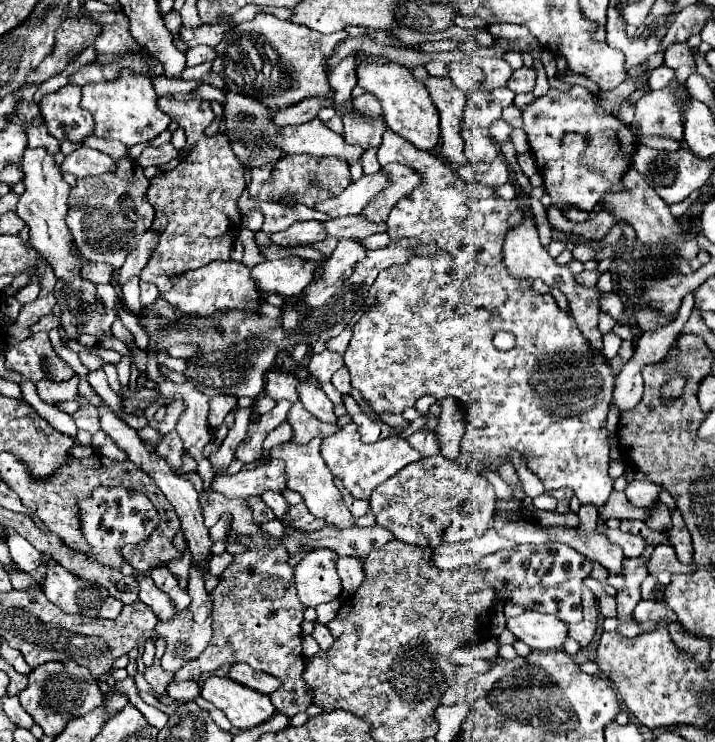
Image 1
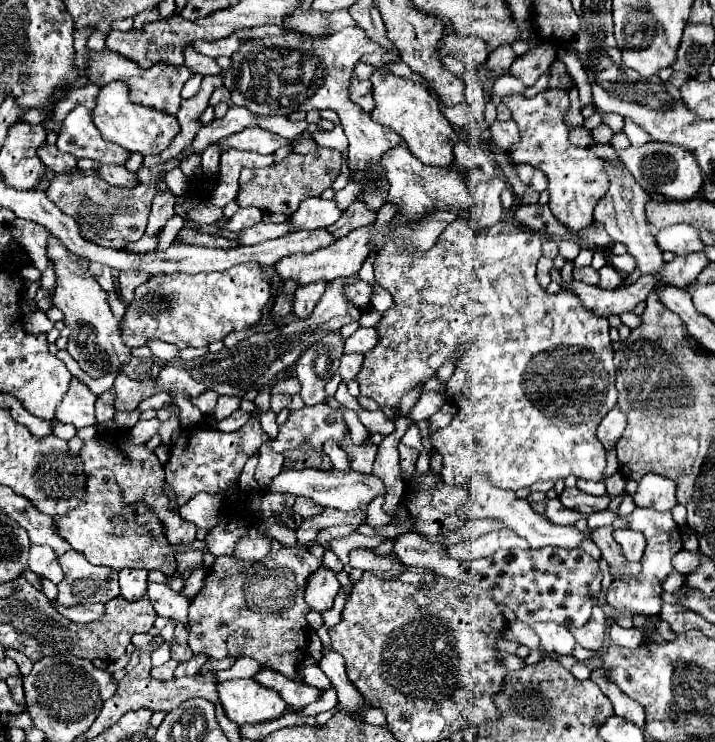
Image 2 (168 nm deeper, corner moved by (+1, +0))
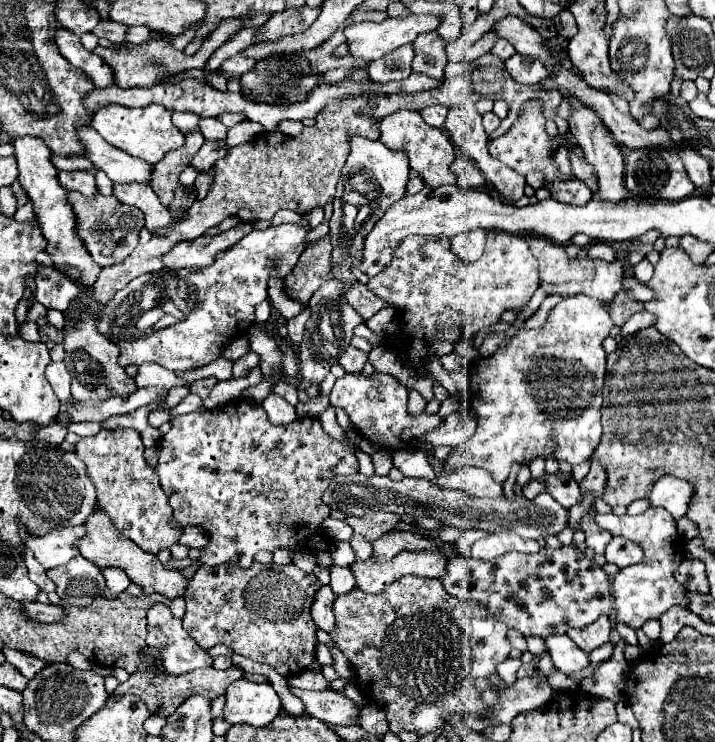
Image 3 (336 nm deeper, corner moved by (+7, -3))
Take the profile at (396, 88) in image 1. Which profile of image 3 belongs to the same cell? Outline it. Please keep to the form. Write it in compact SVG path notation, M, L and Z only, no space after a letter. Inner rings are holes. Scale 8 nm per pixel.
M400 111L400 113L392 113L388 117L384 117L384 121L380 123L380 141L384 145L388 145L388 149L392 151L404 151L410 159L410 169L414 173L418 173L426 185L430 185L432 189L440 187L440 185L454 185L456 183L456 175L450 171L450 163L454 161L454 149L450 139L436 127L430 127L424 123L424 119L420 117L420 113L416 111Z

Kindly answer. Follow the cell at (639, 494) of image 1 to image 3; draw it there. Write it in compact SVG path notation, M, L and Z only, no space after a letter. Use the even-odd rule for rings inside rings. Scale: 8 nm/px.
M664 475L660 477L660 481L656 481L648 497L654 507L664 507L674 519L682 519L688 511L692 495L694 495L692 483L672 475Z

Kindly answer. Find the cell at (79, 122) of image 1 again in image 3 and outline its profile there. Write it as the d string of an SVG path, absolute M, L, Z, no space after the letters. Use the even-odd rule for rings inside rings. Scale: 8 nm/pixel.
M84 127L78 131L82 145L86 147L88 159L102 169L114 183L140 183L150 185L152 181L152 165L146 161L132 157L116 147L112 147L104 137L96 133L92 127Z

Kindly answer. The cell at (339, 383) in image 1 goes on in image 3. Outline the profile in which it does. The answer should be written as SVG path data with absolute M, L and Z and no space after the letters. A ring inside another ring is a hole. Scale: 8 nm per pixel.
M350 345L350 347L342 353L342 357L340 357L338 361L340 361L340 365L346 369L346 373L360 373L362 367L364 367L364 363L368 361L368 355L366 355L364 351L360 351L360 349L356 349L356 347Z

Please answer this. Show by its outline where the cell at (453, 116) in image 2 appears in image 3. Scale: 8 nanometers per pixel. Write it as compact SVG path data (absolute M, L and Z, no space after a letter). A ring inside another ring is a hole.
M432 105L432 107L426 107L422 111L418 111L422 115L422 119L432 125L432 127L442 127L444 125L444 117L448 113L448 109L444 109L444 105Z

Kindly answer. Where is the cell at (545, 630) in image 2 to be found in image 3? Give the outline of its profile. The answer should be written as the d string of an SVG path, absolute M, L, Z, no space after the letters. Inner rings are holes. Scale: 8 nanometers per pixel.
M568 635L546 637L546 645L548 645L548 653L552 657L554 667L566 675L582 671L590 665L590 655L582 651Z

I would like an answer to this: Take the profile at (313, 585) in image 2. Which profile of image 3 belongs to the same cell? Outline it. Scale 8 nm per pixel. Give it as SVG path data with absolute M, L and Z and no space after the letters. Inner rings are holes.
M324 585L320 589L320 593L316 593L316 601L312 605L312 619L326 633L332 633L336 627L336 619L334 619L334 611L332 611L334 601L336 601L336 595L332 593L332 589L328 585Z

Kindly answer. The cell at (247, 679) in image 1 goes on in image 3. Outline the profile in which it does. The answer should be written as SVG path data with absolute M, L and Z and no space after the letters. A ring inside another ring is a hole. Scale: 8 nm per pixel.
M292 689L296 697L304 701L308 715L334 725L358 725L360 705L350 701L338 691L304 691Z

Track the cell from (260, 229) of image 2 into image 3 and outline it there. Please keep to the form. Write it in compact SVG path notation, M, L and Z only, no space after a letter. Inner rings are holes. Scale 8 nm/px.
M240 221L236 227L216 233L216 235L202 235L194 241L180 241L172 251L162 257L166 269L184 269L184 267L208 267L214 261L214 255L230 249L240 241L244 235L252 231L250 223Z

